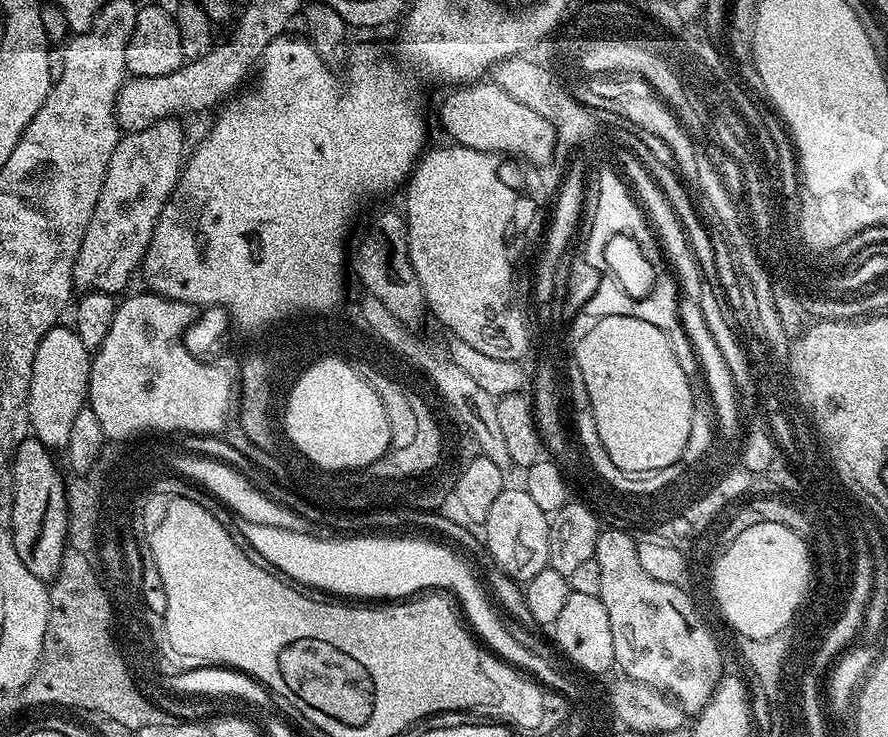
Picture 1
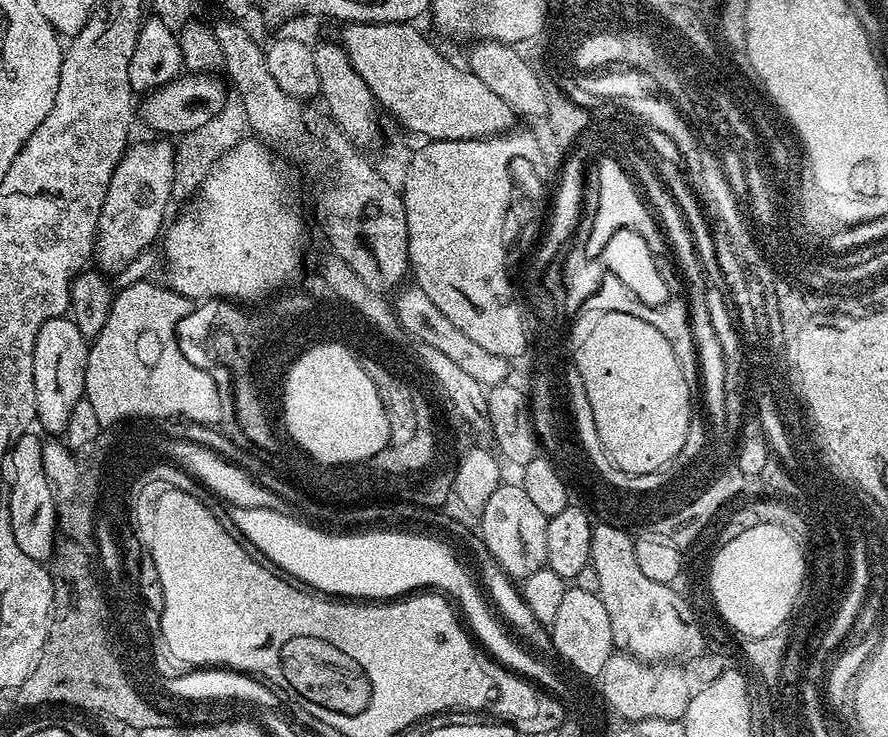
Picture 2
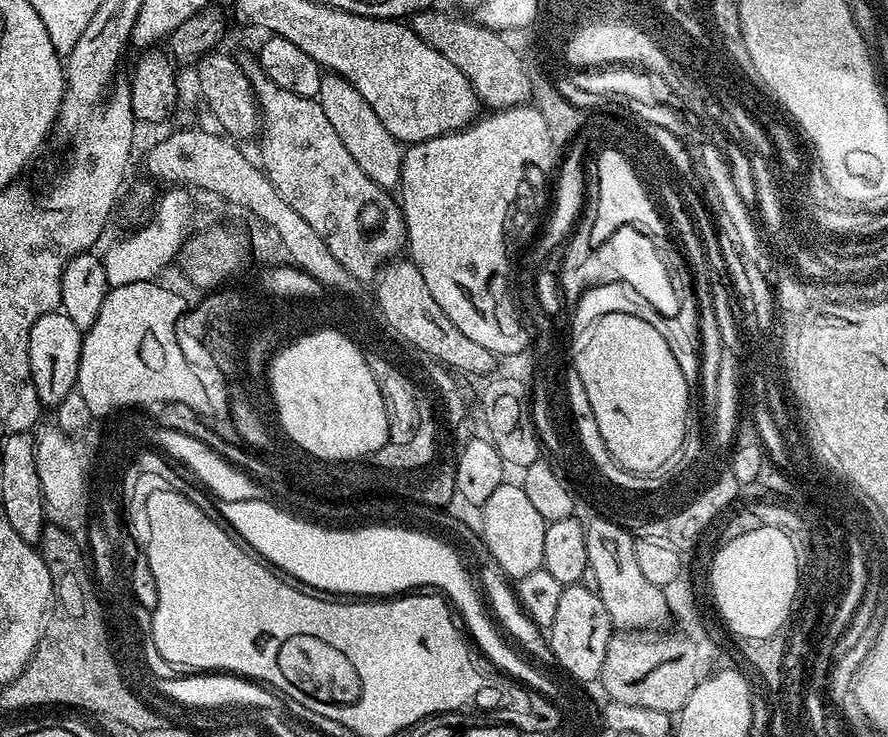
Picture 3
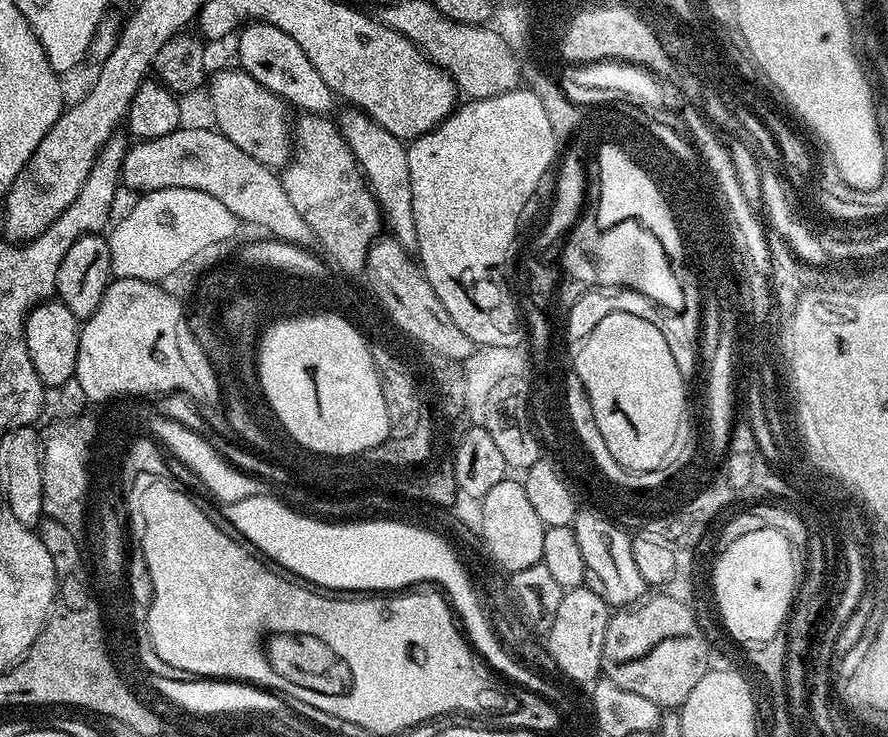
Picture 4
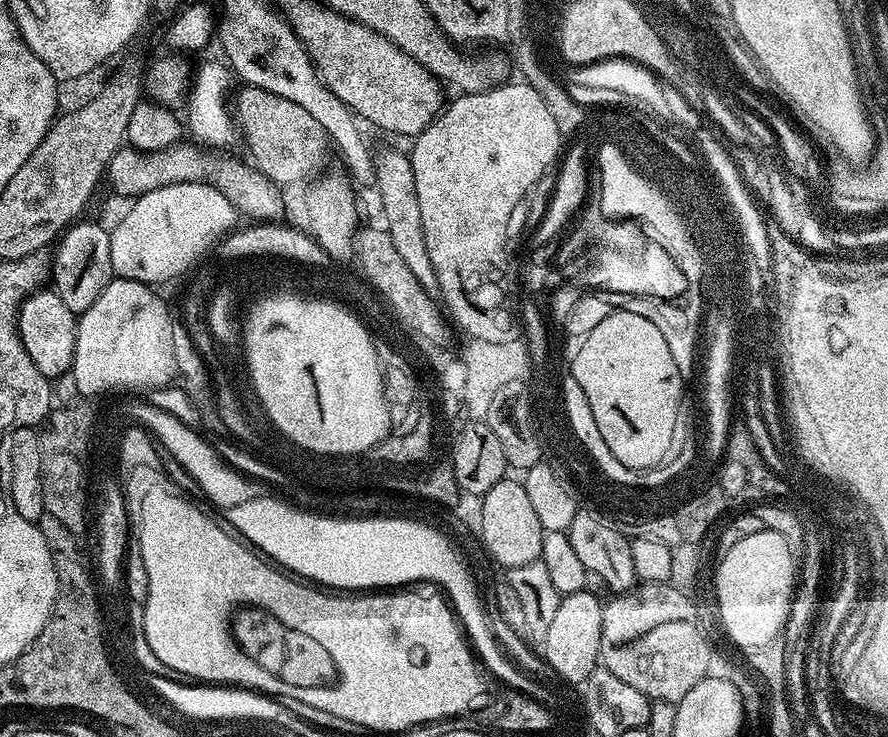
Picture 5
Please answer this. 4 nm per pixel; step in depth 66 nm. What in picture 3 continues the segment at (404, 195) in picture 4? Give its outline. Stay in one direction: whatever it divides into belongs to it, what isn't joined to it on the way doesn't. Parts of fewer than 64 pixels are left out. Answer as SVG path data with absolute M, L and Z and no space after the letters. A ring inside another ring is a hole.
M335 74L321 75L318 99L326 119L330 121L330 126L334 126L338 138L342 138L342 146L350 150L354 162L358 162L368 177L378 182L378 186L395 189L400 183L400 167L404 161L402 145L393 138L390 130L386 130L386 126L382 126L370 102L366 102L366 98L362 98L362 94L358 94L358 90L346 82L346 78Z

